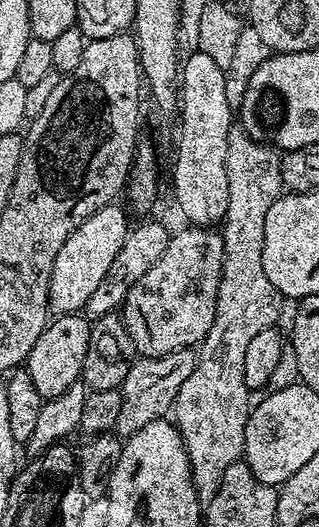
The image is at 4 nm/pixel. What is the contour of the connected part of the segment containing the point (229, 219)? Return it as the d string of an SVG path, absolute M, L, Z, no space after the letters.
M233 129L226 141L228 204L222 224L224 264L218 285L218 305L214 313L214 325L210 325L210 333L206 333L204 342L199 344L194 373L190 373L186 381L182 381L182 389L178 389L174 404L174 422L186 445L196 495L202 501L210 500L214 497L214 493L218 493L222 485L222 473L226 473L230 465L241 462L244 457L246 421L250 410L250 402L248 403L250 392L245 376L246 349L251 339L257 333L262 333L262 329L270 329L281 322L279 319L282 296L278 289L274 289L274 285L270 285L266 269L262 269L262 247L266 241L266 213L270 210L270 205L274 205L274 201L279 199L285 190L281 158L281 152L277 148L267 143L259 143L249 137L243 129Z

